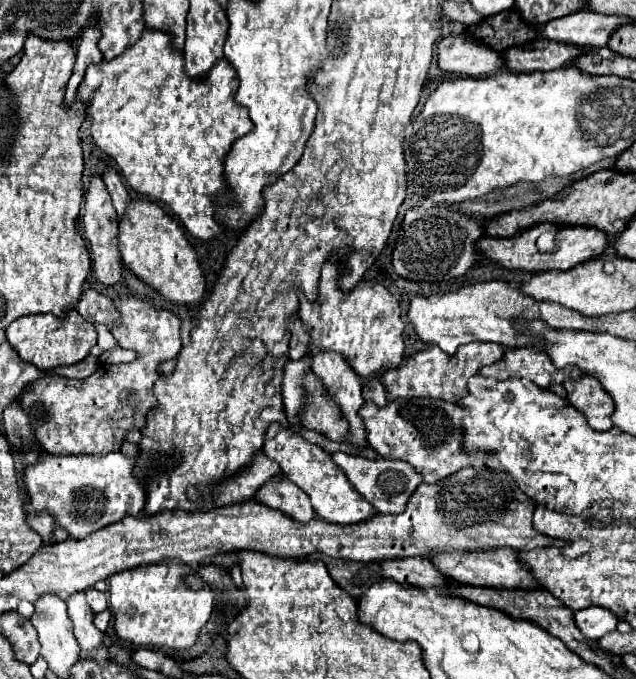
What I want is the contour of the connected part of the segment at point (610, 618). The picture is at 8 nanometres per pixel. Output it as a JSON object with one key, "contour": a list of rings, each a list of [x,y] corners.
{"contour":[[[598,606],[578,610],[574,614],[574,618],[576,618],[576,626],[590,640],[598,640],[598,638],[606,636],[608,632],[614,632],[616,624],[618,624],[616,614],[610,614],[610,610],[602,610]]]}

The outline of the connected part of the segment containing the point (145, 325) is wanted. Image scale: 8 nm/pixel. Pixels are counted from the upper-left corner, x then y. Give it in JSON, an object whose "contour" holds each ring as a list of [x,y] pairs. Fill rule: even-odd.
{"contour":[[[120,296],[114,300],[114,308],[120,314],[120,324],[111,329],[111,332],[123,349],[134,350],[137,354],[136,360],[130,364],[102,364],[92,376],[84,380],[70,380],[70,378],[40,378],[34,384],[28,386],[22,404],[38,408],[40,412],[46,412],[46,420],[38,420],[34,424],[36,438],[42,444],[42,448],[50,454],[108,454],[114,450],[120,450],[124,436],[130,428],[144,428],[146,424],[146,414],[150,408],[156,406],[156,398],[152,394],[152,386],[158,380],[158,364],[162,360],[176,358],[176,354],[182,348],[180,340],[180,318],[172,314],[170,310],[156,308],[152,302],[144,298],[134,298],[134,296]]]}

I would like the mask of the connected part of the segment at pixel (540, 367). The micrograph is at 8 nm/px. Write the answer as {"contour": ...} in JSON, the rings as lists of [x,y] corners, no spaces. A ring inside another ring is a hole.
{"contour":[[[508,348],[504,358],[492,366],[480,370],[484,376],[498,380],[506,378],[528,378],[540,388],[550,388],[554,384],[554,374],[558,372],[544,350],[534,348]]]}

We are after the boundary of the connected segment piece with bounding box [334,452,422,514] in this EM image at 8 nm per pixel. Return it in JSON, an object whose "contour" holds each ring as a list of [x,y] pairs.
{"contour":[[[334,452],[334,462],[344,470],[352,486],[380,512],[380,514],[400,514],[406,510],[406,502],[410,494],[422,484],[422,476],[402,460],[366,460],[358,456],[350,456],[344,452]]]}

